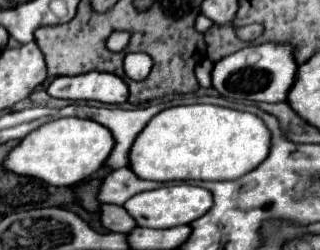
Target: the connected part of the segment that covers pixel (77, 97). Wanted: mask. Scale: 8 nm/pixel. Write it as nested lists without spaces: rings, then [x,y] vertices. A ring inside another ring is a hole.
[[[91,71],[75,77],[57,77],[47,93],[59,99],[71,101],[101,101],[101,103],[125,103],[129,89],[125,81],[113,73]]]

